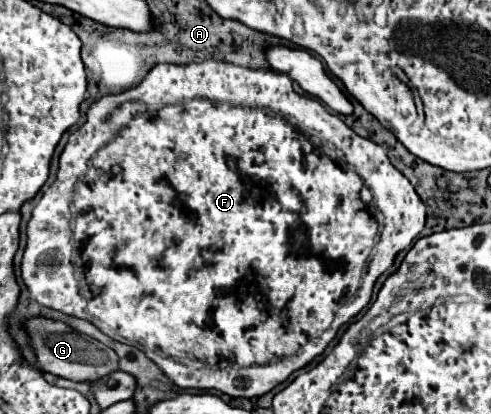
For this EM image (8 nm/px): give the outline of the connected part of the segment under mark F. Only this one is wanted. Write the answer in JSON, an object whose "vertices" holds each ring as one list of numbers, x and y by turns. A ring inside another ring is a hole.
{"vertices":[[213,60,193,62,187,66,157,64,139,86,93,102,87,110,87,122,69,136,59,158,57,180,49,190,45,190,27,224,29,242,23,254,21,276,39,304,89,320,113,340,141,348,177,386,219,390,231,398,259,398,319,356,335,338,337,328,367,306,375,280,393,264,397,252,413,244,425,226,425,216,425,204,413,190,411,182,389,162,385,150,379,144,357,136,339,120,339,116,321,106,319,100,297,94,287,74,249,70],[131,100,145,104,145,112,135,114,123,126,119,124,121,116,115,116,115,110]]}

